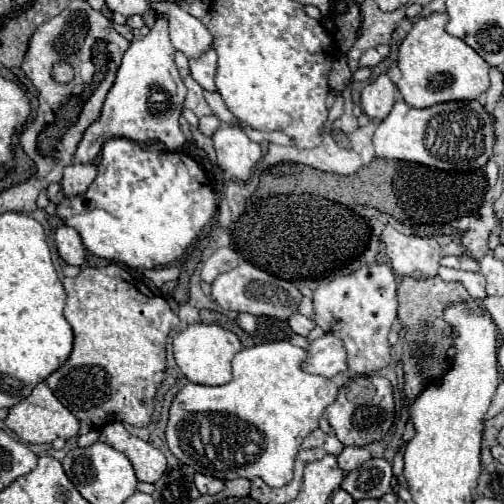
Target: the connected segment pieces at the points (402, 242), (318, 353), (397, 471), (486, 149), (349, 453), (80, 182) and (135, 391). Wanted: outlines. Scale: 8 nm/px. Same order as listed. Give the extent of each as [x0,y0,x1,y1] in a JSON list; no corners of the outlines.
[[381,226,441,278],[303,334,347,378],[392,451,407,487],[373,100,495,170],[337,446,371,472],[61,164,97,196],[45,264,179,428]]

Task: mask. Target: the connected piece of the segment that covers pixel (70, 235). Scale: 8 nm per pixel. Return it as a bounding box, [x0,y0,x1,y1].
[55,226,87,266]

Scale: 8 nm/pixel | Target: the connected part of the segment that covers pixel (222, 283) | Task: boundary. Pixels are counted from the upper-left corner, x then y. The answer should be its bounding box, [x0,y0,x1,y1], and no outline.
[211,262,301,320]

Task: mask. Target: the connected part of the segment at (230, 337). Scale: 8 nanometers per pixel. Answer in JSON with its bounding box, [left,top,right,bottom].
[173,324,241,386]

